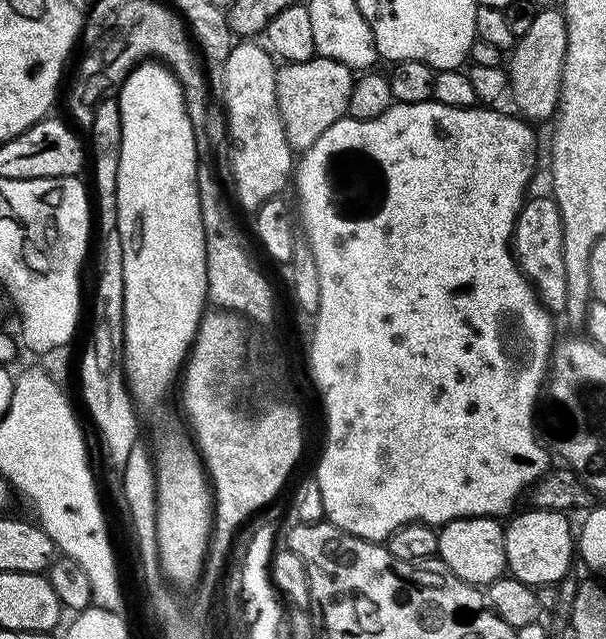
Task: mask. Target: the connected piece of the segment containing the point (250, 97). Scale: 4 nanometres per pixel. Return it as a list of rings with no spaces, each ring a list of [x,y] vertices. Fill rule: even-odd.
[[[244,38],[239,42],[233,43],[230,50],[230,58],[226,58],[226,86],[222,89],[222,96],[224,96],[224,104],[228,107],[228,128],[232,131],[232,180],[236,183],[236,200],[242,207],[248,211],[248,214],[255,213],[257,208],[261,208],[268,200],[277,199],[281,195],[280,192],[284,187],[289,187],[290,177],[294,172],[294,149],[288,143],[284,123],[280,117],[280,107],[278,106],[278,98],[276,97],[276,73],[278,71],[277,61],[274,59],[271,51],[263,43],[255,44],[257,41],[252,38]]]

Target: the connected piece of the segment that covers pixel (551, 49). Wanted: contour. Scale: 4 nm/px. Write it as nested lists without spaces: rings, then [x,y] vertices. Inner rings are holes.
[[[552,8],[537,11],[530,30],[519,37],[516,47],[511,49],[512,65],[507,65],[506,71],[510,81],[510,96],[516,99],[529,121],[551,121],[557,115],[560,102],[560,80],[564,76],[564,59],[568,49],[568,27],[564,21],[563,11]]]

